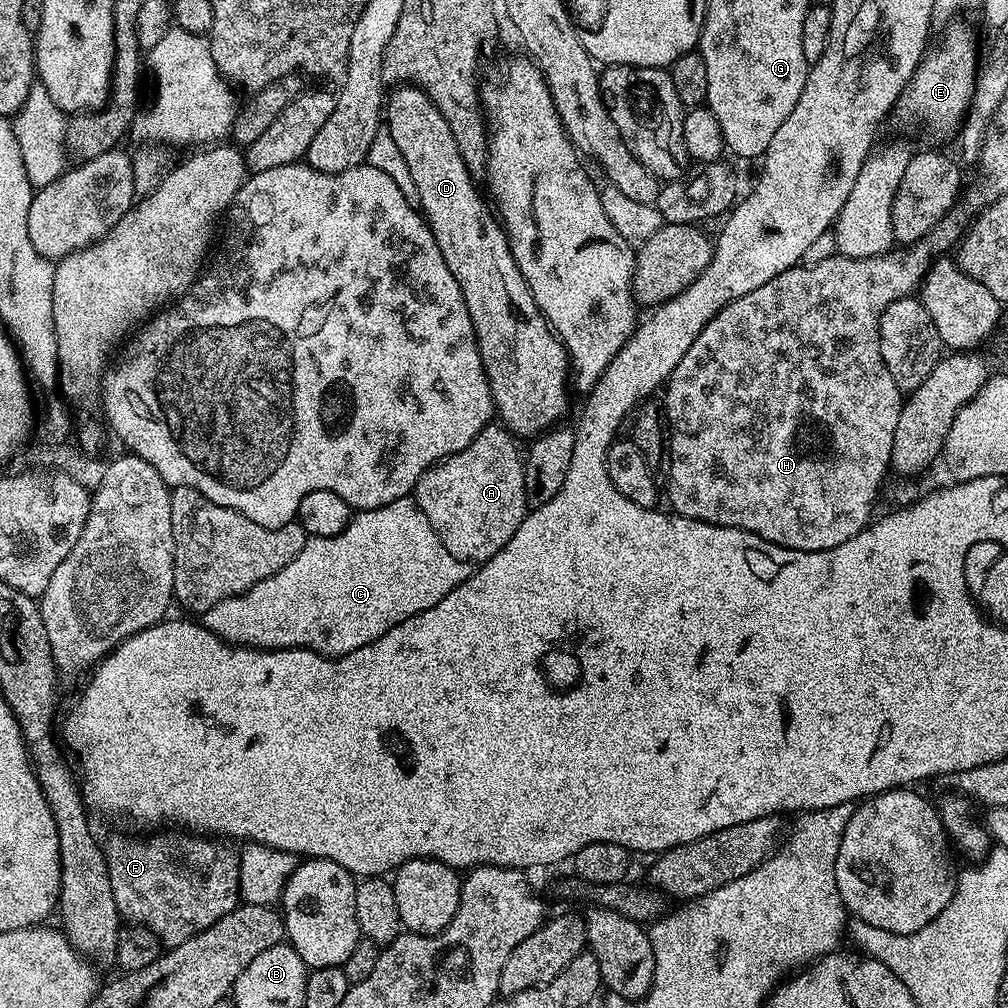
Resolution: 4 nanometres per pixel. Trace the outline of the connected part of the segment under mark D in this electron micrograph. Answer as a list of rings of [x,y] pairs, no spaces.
[[[396,86],[391,89],[391,92],[392,97],[389,100],[387,97],[386,100],[386,129],[391,138],[394,138],[394,143],[398,146],[399,153],[406,160],[407,169],[410,170],[411,177],[414,178],[414,187],[417,190],[415,203],[418,205],[424,219],[427,220],[428,229],[434,234],[434,242],[438,244],[438,250],[442,250],[442,258],[446,258],[446,266],[450,266],[450,274],[454,274],[454,278],[462,290],[462,298],[466,302],[466,310],[470,310],[470,322],[474,326],[474,334],[478,342],[482,364],[490,382],[495,415],[498,417],[499,423],[507,428],[513,437],[521,438],[520,436],[528,436],[527,438],[535,438],[557,427],[563,421],[560,419],[568,412],[568,388],[570,392],[570,361],[568,352],[565,350],[563,342],[556,337],[556,333],[548,325],[548,319],[538,310],[538,306],[528,289],[526,278],[520,273],[512,257],[512,251],[508,245],[508,233],[505,232],[503,223],[494,215],[493,209],[486,203],[482,192],[482,197],[480,197],[480,192],[476,189],[475,182],[472,181],[475,180],[473,173],[469,172],[466,162],[462,162],[462,154],[458,150],[458,142],[454,142],[454,134],[450,134],[450,126],[446,126],[446,118],[442,118],[438,106],[434,106],[434,102],[430,102],[428,95],[420,88]]]

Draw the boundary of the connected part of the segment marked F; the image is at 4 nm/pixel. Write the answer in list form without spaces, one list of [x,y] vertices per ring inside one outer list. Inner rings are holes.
[[[112,840],[106,844],[110,890],[114,890],[121,917],[154,930],[161,945],[175,946],[234,911],[241,903],[241,857],[223,848],[223,843],[212,843],[216,844],[186,845],[184,860],[188,864],[172,864],[168,840]]]

